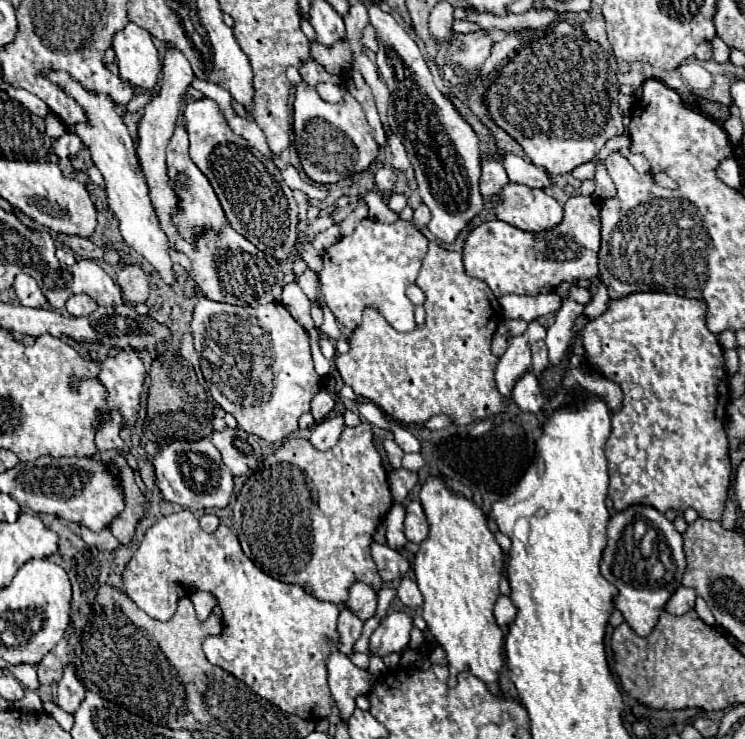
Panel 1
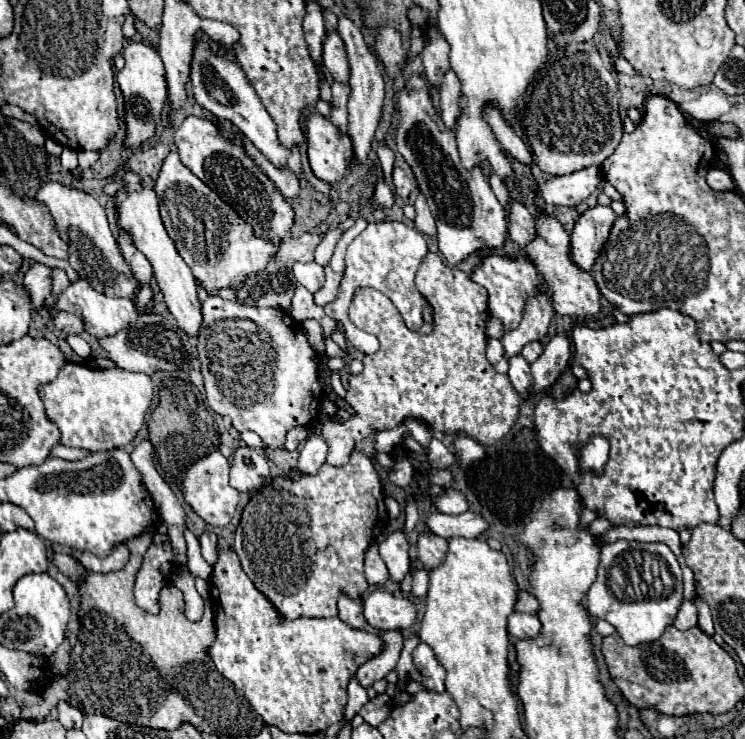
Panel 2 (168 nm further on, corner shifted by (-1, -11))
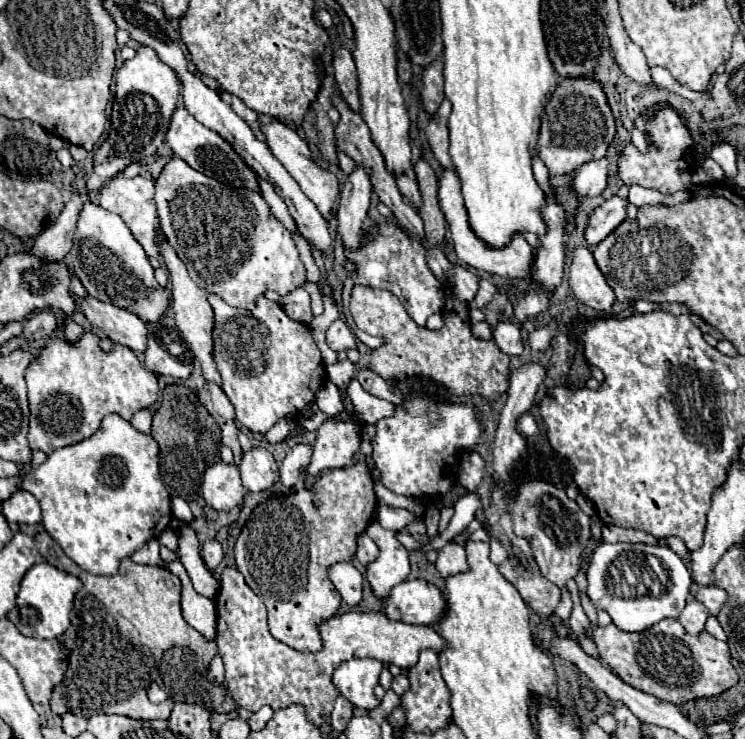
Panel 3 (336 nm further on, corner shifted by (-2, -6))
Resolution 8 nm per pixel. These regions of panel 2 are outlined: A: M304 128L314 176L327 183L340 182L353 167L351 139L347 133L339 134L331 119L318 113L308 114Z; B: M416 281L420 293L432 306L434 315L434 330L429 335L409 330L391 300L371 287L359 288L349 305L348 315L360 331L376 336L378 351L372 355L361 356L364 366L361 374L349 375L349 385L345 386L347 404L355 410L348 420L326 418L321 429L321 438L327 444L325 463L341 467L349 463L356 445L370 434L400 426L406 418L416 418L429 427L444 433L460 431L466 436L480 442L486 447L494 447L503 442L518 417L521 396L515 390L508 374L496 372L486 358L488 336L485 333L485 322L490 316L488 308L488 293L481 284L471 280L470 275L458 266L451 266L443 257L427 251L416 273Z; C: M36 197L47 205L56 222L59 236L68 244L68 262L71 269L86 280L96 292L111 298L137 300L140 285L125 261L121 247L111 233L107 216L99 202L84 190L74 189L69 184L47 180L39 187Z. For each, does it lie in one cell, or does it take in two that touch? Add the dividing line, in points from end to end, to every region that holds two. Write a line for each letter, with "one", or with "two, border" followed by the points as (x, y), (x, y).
A: one
B: one
C: one

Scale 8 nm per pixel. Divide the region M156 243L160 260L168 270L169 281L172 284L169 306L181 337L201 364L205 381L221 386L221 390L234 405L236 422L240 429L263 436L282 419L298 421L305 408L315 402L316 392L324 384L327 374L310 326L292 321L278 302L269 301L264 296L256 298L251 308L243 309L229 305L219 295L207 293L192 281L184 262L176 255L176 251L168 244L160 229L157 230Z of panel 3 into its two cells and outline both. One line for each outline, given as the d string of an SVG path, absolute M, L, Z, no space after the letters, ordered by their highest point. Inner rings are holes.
M160 229L157 230L156 243L157 247L159 247L160 260L162 261L162 265L165 266L165 269L168 270L169 281L172 284L169 306L170 311L173 312L175 323L181 333L181 337L183 337L184 342L189 345L189 349L191 349L192 354L195 355L195 359L201 364L205 381L221 386L219 371L217 371L215 359L213 359L212 356L214 312L207 298L209 293L192 281L184 262L176 255L176 251L168 244L168 240Z
M215 294L208 295L208 301L214 312L214 326L212 330L212 340L213 340L213 359L215 359L215 364L217 371L221 378L221 390L224 391L226 397L230 400L230 403L234 405L236 412L236 422L240 426L240 429L245 429L248 432L255 434L265 435L268 430L271 429L273 425L276 425L278 421L282 419L292 419L299 420L299 417L303 415L305 408L310 407L312 403L316 400L316 392L320 389L321 385L324 384L326 380L327 371L325 371L325 366L322 360L320 350L316 346L314 337L312 336L312 331L309 325L304 325L304 323L297 323L297 321L292 321L283 307L279 305L278 302L268 300L264 296L259 296L256 298L254 305L251 308L238 308L229 305L227 301L224 301L222 297Z

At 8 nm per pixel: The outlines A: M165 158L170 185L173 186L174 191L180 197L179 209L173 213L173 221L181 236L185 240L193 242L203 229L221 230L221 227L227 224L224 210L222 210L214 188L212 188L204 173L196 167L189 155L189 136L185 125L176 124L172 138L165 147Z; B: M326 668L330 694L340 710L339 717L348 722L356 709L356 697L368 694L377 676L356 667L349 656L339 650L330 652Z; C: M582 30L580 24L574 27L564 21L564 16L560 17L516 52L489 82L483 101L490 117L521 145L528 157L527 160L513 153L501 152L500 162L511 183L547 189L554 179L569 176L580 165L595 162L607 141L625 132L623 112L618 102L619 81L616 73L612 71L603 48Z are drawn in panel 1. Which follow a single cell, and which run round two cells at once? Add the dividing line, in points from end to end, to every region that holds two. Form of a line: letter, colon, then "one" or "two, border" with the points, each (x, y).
A: one
B: one
C: two, border (528, 159), (536, 166), (540, 166), (552, 180)

